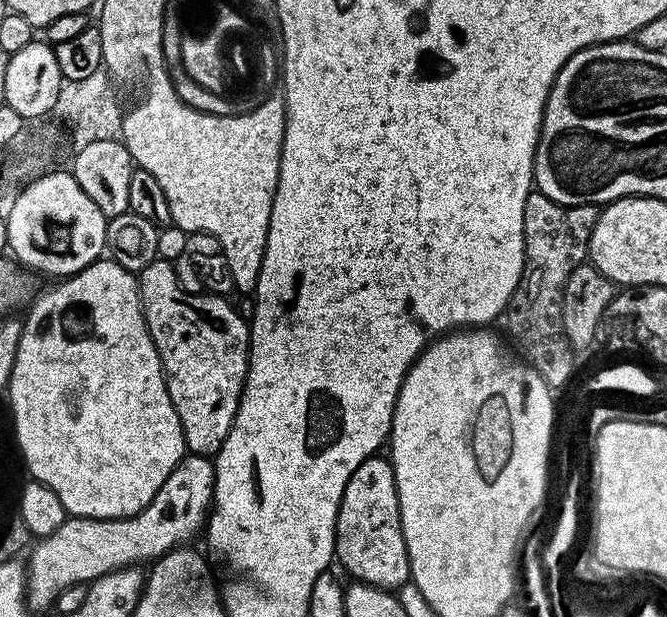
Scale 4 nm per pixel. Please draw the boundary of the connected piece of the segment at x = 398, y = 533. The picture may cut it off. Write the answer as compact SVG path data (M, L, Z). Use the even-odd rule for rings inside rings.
M377 454L371 456L346 482L346 490L342 494L342 502L336 519L336 554L335 559L352 575L353 581L361 580L379 588L399 590L409 583L412 567L408 561L406 538L400 525L400 499L396 489L396 475L392 469L391 459Z

